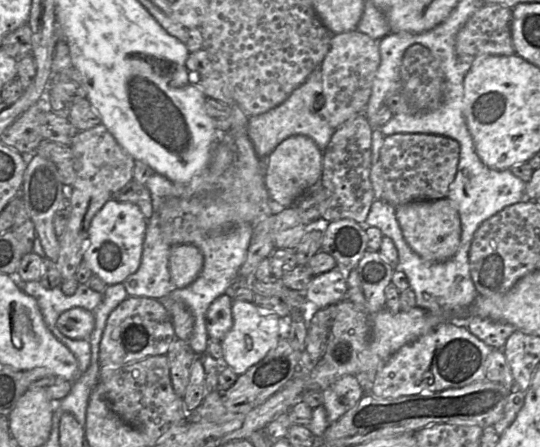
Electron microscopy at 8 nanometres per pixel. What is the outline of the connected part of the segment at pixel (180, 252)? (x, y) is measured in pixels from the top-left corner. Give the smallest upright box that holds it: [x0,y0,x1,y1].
[169,244,204,288]

